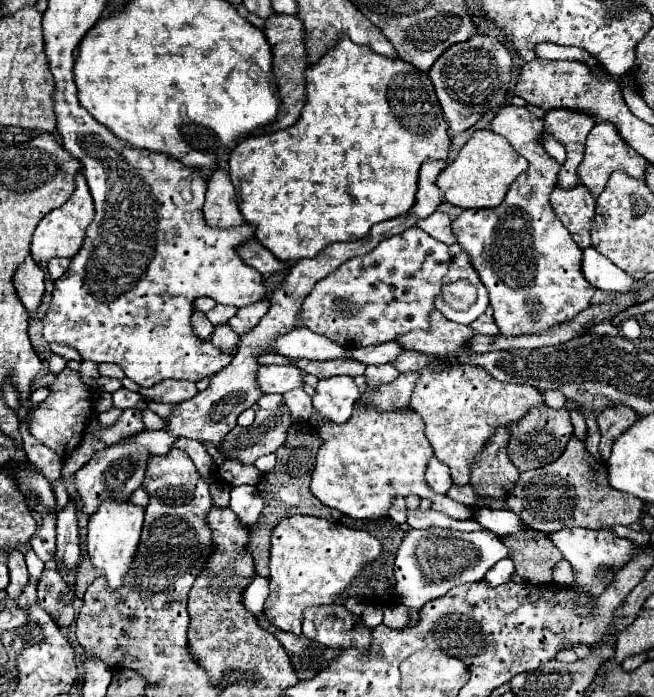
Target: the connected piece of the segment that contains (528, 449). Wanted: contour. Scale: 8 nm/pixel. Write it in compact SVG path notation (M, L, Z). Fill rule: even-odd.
M550 409L546 411L530 411L522 419L522 423L514 423L514 427L508 427L510 431L510 459L518 467L518 471L530 471L548 465L550 461L558 459L562 455L568 437L572 435L572 421L570 413L566 409Z

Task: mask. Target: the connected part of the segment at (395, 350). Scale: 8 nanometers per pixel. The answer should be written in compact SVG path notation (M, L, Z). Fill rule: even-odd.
M390 341L390 343L382 343L374 347L358 347L350 351L350 357L366 365L382 365L382 363L392 363L402 351L404 347L398 341Z

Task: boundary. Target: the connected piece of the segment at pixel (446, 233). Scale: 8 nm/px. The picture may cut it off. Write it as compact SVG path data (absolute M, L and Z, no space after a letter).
M432 213L430 217L422 219L422 223L416 223L418 227L422 227L428 235L432 235L434 239L442 241L442 243L456 243L456 235L454 235L454 229L452 229L452 217L446 215L446 213Z

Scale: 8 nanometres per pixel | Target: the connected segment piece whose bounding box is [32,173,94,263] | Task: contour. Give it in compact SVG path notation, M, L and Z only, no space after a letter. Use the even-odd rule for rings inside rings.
M76 173L74 183L76 183L76 187L74 187L74 193L70 195L70 199L62 207L52 209L38 223L38 227L34 231L32 257L36 259L36 263L46 263L52 257L74 257L74 253L78 253L78 249L82 247L82 241L84 241L84 235L86 235L86 227L94 219L94 205L92 205L92 195L88 191L88 183L86 183L82 173Z

